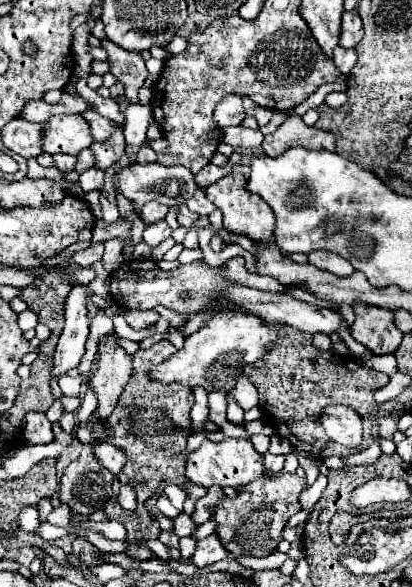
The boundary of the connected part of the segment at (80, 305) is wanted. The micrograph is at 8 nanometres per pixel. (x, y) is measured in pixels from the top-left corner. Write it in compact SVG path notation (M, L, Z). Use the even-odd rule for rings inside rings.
M74 283L66 305L64 305L66 325L62 329L56 353L54 353L54 369L56 377L64 375L68 369L74 369L84 355L84 343L88 339L88 309L86 309L86 285Z

